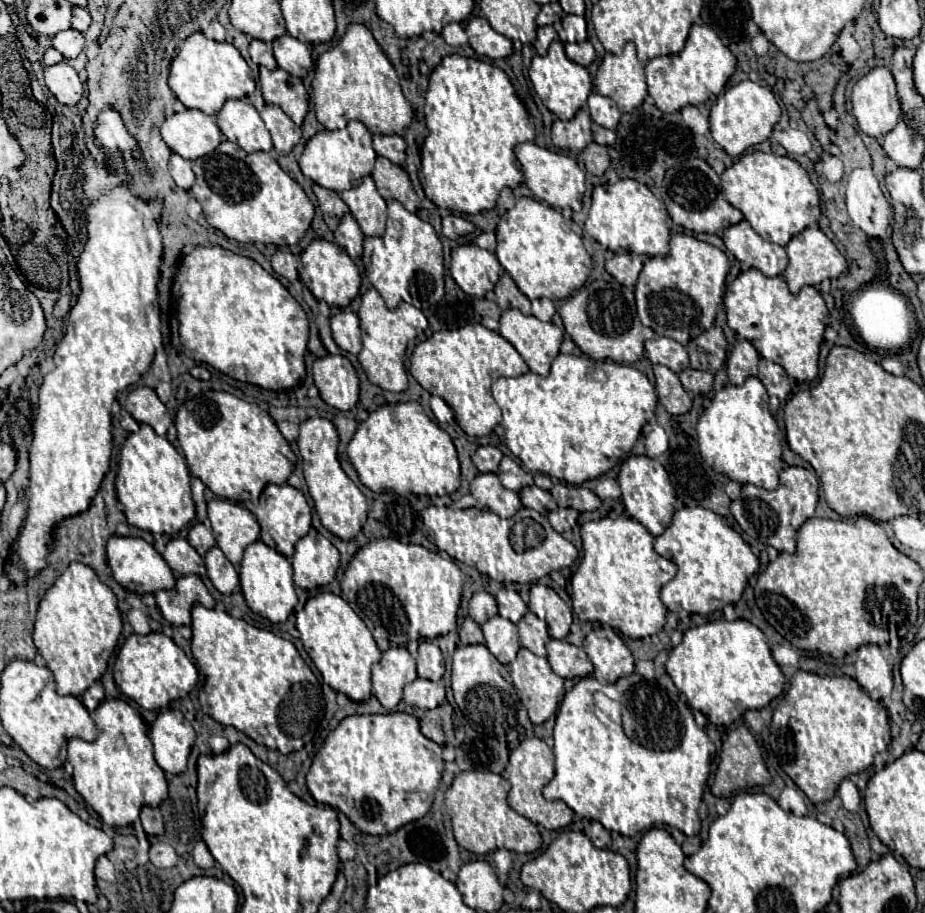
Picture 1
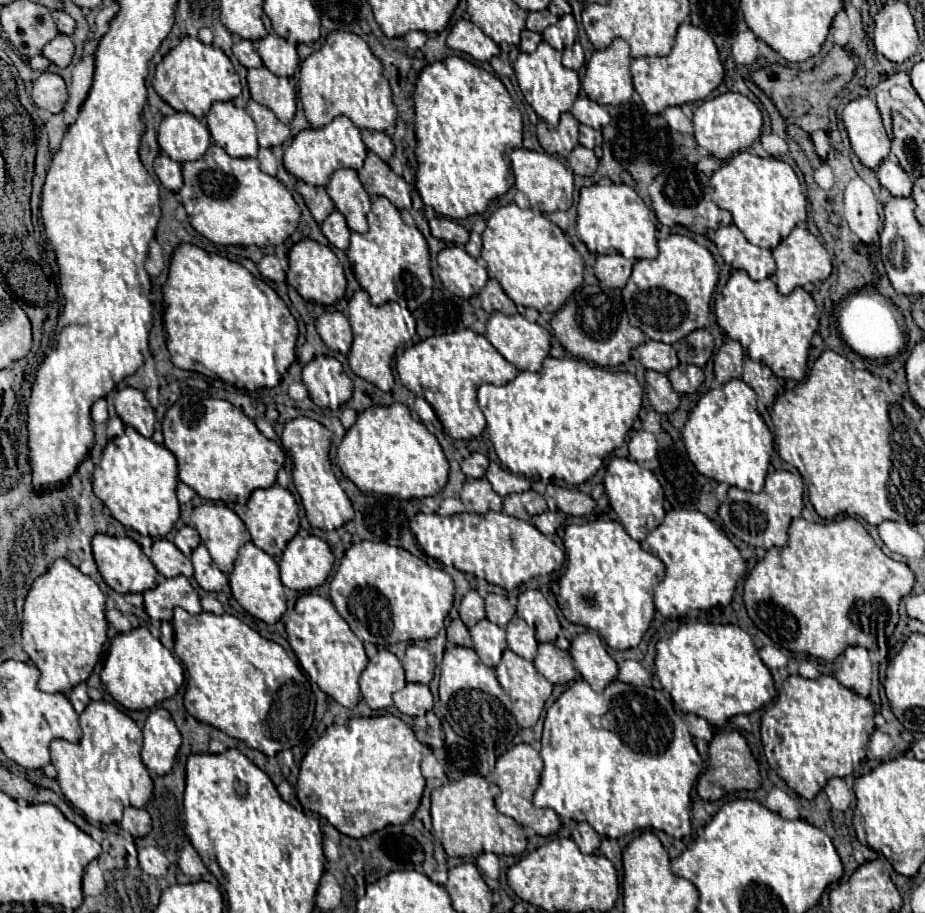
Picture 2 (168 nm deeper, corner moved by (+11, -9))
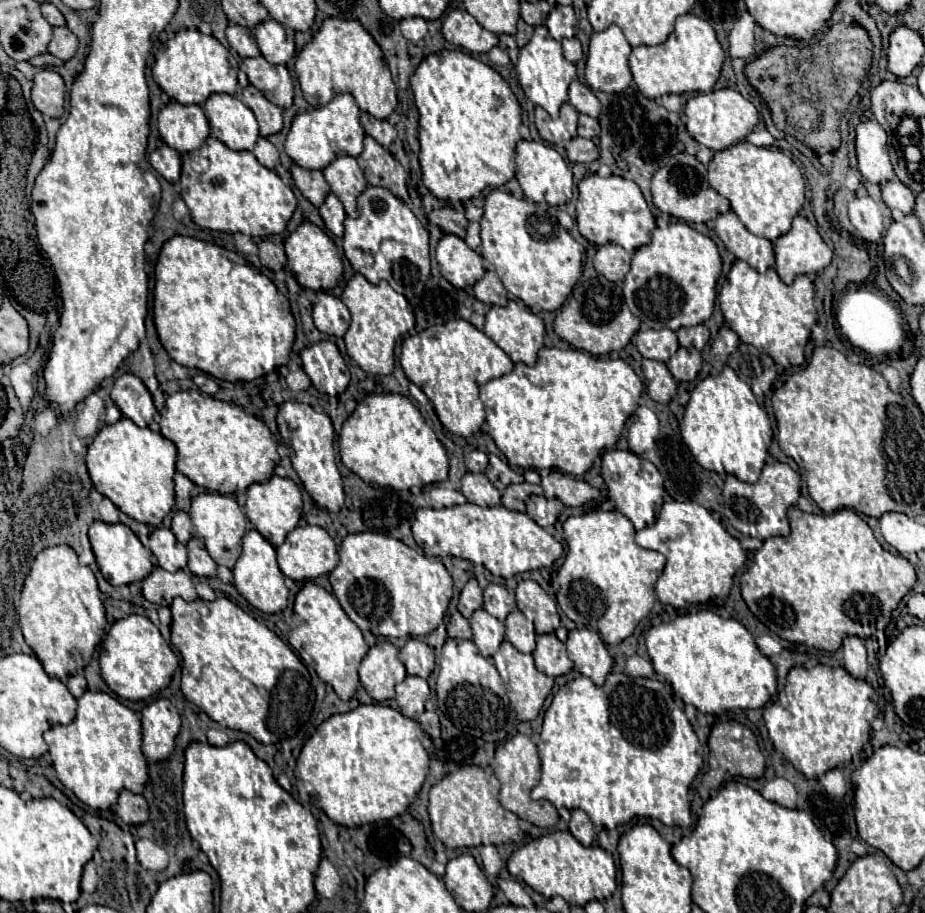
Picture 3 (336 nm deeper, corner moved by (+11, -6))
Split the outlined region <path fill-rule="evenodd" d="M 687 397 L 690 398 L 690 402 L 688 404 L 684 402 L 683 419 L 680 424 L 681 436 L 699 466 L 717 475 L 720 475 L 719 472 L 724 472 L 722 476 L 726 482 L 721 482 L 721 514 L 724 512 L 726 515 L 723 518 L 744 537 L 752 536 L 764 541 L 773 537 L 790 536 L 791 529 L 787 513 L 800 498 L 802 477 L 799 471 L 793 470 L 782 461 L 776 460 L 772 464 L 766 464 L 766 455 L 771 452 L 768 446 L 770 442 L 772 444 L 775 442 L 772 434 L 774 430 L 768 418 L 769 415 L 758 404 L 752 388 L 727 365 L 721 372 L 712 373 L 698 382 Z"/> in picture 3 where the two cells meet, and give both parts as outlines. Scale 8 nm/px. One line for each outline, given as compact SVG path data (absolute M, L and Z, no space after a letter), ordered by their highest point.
M727 365L721 372L712 373L698 382L691 393L687 394L687 397L690 398L690 402L688 404L684 402L680 432L684 443L690 449L690 453L699 466L705 470L713 471L717 475L720 475L719 472L724 472L722 476L735 476L741 482L755 484L764 469L766 455L771 452L768 446L770 446L770 442L774 444L775 441L769 415L758 404L755 394L752 393L752 388Z
M776 460L766 464L760 473L760 479L755 484L741 482L735 476L724 476L726 482L721 482L721 502L723 518L743 536L752 536L758 540L768 540L773 537L790 536L791 529L787 517L788 509L795 506L801 495L801 474L788 464Z

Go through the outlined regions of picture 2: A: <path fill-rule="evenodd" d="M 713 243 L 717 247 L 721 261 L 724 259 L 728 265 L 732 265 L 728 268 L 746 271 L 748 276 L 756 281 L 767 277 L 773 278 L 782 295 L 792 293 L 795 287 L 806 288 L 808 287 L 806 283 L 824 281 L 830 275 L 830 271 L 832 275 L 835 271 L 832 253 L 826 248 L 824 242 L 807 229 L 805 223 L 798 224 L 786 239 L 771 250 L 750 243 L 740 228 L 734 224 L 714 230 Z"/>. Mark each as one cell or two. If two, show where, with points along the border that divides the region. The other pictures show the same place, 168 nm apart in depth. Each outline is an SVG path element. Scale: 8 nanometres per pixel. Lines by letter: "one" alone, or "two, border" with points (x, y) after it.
A: two, border (771, 250), (775, 263), (773, 277)

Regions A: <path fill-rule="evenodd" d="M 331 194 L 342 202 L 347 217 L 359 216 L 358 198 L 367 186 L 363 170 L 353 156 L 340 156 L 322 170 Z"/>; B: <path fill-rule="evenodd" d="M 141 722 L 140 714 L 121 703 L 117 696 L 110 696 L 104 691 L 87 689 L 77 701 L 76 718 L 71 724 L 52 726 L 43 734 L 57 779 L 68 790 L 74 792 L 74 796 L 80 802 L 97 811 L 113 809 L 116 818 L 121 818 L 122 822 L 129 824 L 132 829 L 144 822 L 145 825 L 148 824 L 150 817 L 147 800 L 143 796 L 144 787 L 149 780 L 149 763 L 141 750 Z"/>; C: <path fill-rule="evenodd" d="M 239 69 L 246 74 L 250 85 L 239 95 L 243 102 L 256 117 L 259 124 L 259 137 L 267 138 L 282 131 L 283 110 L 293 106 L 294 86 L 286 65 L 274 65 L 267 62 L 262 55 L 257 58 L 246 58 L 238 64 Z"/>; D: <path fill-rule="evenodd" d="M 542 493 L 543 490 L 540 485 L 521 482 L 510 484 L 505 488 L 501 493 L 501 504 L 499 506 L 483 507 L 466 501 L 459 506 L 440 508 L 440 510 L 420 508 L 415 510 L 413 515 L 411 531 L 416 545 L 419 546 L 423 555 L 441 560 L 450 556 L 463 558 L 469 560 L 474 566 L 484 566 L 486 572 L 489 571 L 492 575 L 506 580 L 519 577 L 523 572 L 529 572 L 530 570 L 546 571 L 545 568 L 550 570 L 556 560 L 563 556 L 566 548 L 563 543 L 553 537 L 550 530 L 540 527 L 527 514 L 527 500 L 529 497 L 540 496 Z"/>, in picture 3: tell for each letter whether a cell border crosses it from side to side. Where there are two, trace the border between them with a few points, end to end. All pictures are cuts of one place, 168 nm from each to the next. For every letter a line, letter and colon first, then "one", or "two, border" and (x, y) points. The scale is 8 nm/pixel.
A: one
B: two, border (142, 795), (124, 789), (119, 794), (114, 809)
C: two, border (250, 85), (256, 87), (282, 111)
D: two, border (501, 504), (514, 511), (526, 513)

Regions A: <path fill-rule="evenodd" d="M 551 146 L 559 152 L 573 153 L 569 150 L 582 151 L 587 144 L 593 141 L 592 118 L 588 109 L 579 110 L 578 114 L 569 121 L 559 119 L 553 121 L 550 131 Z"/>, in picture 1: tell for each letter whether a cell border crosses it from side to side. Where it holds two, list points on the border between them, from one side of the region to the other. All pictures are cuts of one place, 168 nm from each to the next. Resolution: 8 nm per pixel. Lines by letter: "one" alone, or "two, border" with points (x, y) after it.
A: one

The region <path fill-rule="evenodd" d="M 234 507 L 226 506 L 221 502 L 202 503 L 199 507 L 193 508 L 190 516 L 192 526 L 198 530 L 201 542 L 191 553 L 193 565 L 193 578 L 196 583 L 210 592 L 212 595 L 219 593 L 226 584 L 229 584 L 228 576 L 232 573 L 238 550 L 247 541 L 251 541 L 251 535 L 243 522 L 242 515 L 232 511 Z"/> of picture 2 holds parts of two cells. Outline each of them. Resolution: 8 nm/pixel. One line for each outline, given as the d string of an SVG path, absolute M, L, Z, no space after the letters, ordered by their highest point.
M221 502L202 503L199 507L193 508L190 516L192 526L198 530L200 534L201 543L206 546L212 560L218 566L218 569L227 577L232 573L235 559L238 556L238 550L247 541L251 541L251 535L243 522L242 515L232 511L234 507L226 506Z
M200 542L200 545L192 551L189 559L193 565L193 578L204 591L216 595L229 584L229 578L218 569L203 543Z

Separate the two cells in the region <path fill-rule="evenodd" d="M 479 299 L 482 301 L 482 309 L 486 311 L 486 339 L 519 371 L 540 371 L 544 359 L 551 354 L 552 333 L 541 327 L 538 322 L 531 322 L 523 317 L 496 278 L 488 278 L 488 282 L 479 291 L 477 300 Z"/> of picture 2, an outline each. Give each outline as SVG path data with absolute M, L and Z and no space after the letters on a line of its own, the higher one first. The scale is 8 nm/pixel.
M488 278L488 282L479 291L477 300L479 299L482 301L482 309L486 311L484 315L495 311L500 311L504 315L516 315L519 312L517 305L506 295L496 278Z
M495 311L486 315L485 337L492 343L492 346L512 363L519 371L531 371L536 373L542 368L544 359L551 354L552 333L539 325L538 322L531 322L523 317L520 312L516 315L504 315L500 311Z

